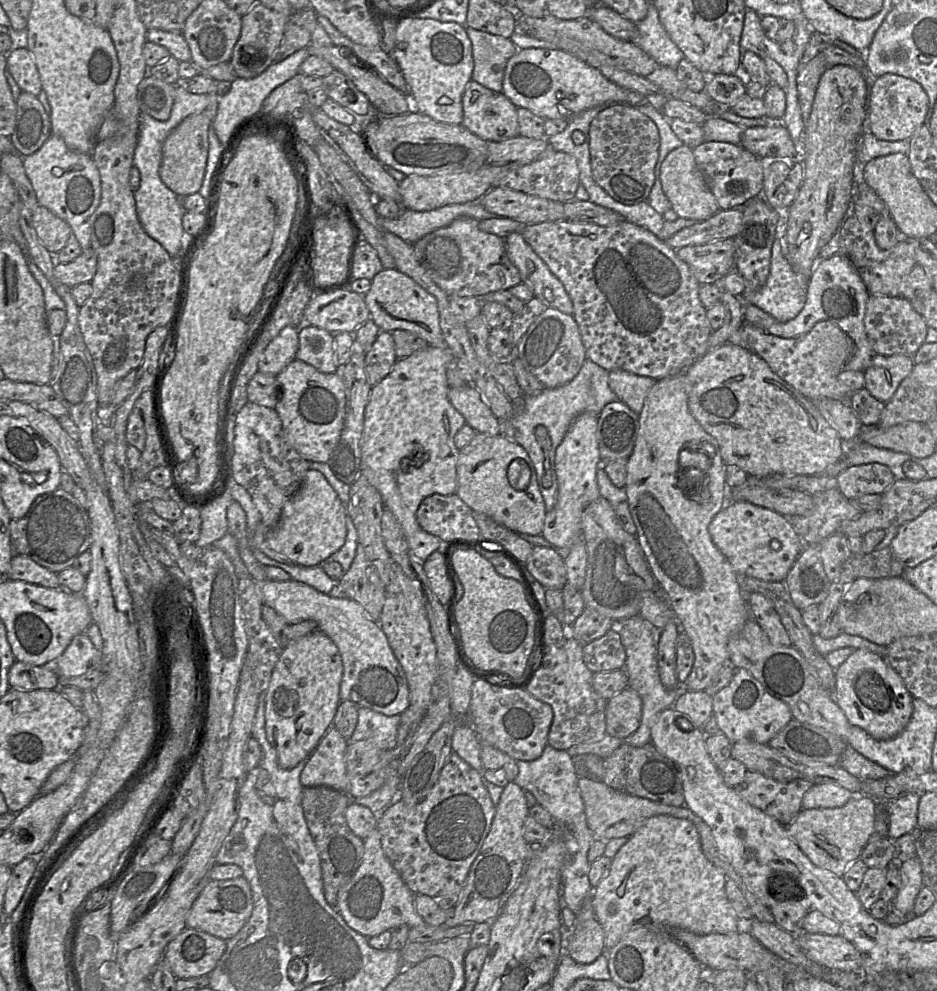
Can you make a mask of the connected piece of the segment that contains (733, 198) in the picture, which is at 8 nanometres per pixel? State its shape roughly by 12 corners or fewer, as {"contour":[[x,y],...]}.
{"contour":[[706,141],[696,165],[720,209],[763,193],[766,162],[741,145]]}

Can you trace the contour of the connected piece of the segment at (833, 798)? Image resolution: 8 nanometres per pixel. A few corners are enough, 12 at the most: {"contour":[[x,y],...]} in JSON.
{"contour":[[830,783],[814,784],[803,809],[844,806],[855,794]]}

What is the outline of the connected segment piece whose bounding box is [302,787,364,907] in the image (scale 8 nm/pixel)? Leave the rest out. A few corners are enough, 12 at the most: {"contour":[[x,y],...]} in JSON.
{"contour":[[304,788],[304,816],[319,851],[324,897],[336,907],[364,842],[344,816],[348,794]]}

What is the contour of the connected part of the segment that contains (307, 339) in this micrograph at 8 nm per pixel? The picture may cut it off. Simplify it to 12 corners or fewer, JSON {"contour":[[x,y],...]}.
{"contour":[[315,326],[298,334],[296,359],[340,372],[334,335]]}

